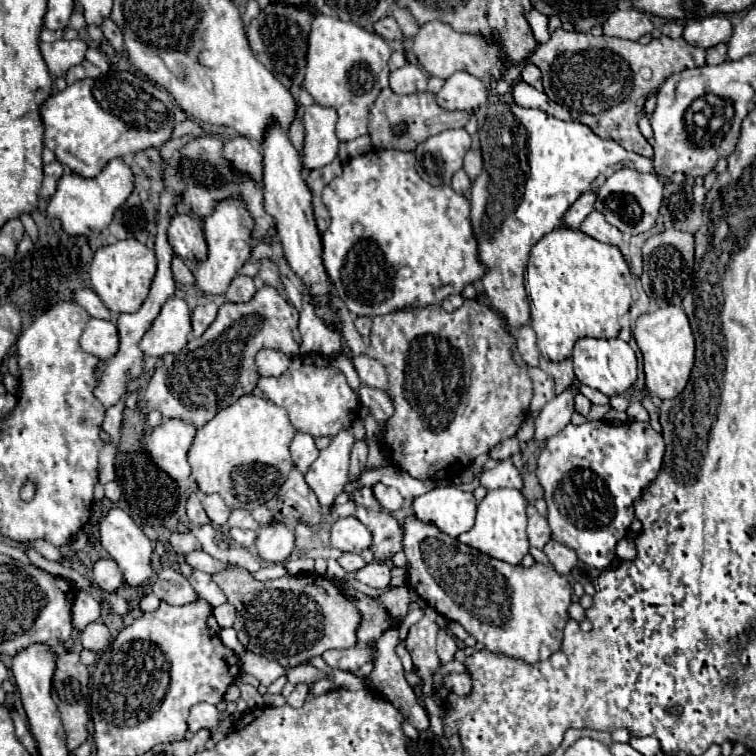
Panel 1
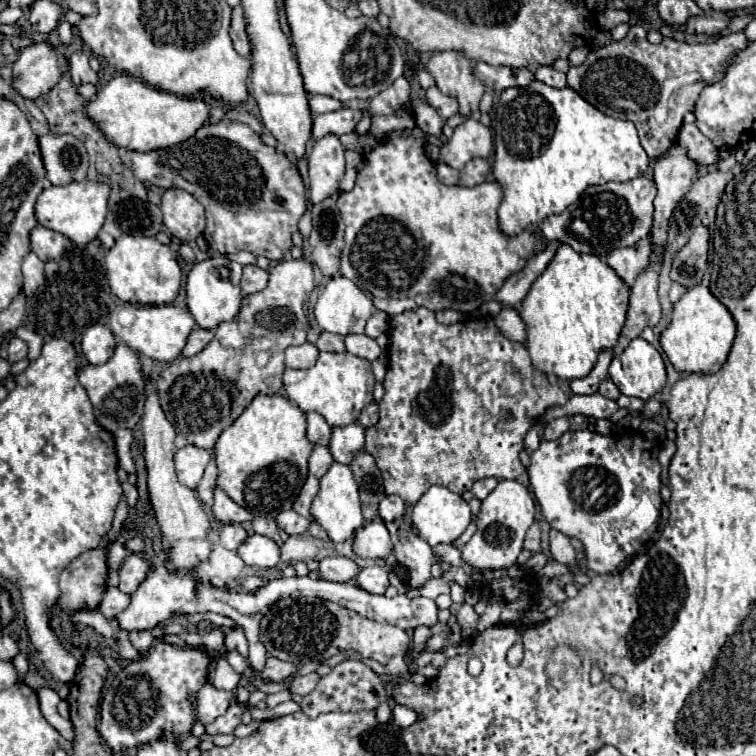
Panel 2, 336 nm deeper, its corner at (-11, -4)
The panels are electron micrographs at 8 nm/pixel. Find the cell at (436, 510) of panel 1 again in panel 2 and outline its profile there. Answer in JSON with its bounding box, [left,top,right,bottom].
[412,485,472,545]

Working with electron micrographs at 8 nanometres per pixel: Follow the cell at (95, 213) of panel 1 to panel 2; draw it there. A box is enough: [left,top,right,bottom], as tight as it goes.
[36,181,110,245]

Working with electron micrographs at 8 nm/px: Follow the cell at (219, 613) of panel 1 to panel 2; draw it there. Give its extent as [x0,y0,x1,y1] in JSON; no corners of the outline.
[226,627,248,657]

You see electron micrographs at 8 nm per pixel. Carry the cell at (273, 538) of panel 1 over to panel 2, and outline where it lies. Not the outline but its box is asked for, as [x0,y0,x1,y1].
[238,533,280,569]

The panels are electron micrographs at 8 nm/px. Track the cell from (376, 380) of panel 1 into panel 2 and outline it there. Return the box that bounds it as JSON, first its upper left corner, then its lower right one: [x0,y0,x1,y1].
[344,335,382,361]

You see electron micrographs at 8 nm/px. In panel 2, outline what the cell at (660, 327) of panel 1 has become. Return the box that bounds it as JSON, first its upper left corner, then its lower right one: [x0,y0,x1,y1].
[660,285,736,375]

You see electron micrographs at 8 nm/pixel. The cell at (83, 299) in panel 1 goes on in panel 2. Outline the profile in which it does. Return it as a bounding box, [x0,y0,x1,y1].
[110,305,196,361]

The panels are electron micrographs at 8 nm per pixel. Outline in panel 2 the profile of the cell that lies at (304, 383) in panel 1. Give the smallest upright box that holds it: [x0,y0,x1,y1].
[284,353,376,427]

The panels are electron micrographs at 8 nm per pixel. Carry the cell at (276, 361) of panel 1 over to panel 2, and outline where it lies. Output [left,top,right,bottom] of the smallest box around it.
[286,343,318,369]

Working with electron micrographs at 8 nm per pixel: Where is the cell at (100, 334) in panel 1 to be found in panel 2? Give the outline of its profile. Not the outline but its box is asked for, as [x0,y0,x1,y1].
[82,323,116,365]

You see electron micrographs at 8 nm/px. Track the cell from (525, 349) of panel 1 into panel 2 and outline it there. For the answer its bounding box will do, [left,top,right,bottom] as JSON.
[496,307,528,345]

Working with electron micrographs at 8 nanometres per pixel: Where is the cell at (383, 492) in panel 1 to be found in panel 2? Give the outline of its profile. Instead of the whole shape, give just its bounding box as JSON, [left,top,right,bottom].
[378,495,404,523]

